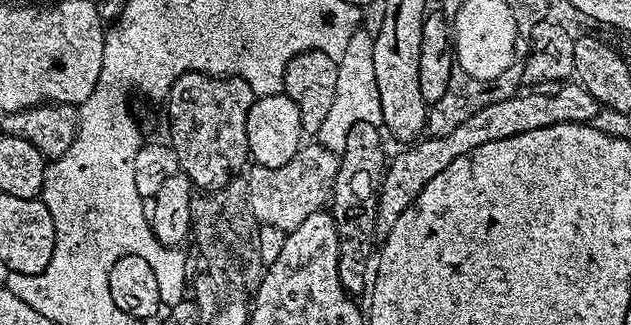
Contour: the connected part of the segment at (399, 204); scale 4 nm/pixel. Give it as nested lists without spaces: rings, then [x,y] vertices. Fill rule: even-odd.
[[[567,82],[553,92],[544,96],[544,91],[529,90],[526,96],[511,96],[499,98],[493,105],[479,110],[477,114],[468,118],[457,129],[445,135],[434,135],[432,138],[422,139],[412,146],[406,147],[397,157],[388,161],[385,174],[381,178],[381,189],[377,192],[377,217],[375,218],[375,237],[384,242],[387,234],[391,234],[391,226],[399,222],[399,214],[407,210],[419,198],[423,186],[435,174],[447,170],[455,158],[483,146],[487,142],[499,142],[503,138],[511,138],[523,134],[527,130],[539,130],[556,124],[584,124],[596,121],[599,113],[599,103],[596,97],[580,83]],[[561,88],[561,89],[560,89]],[[511,96],[511,97],[510,97]],[[429,139],[429,140],[427,140]]]

